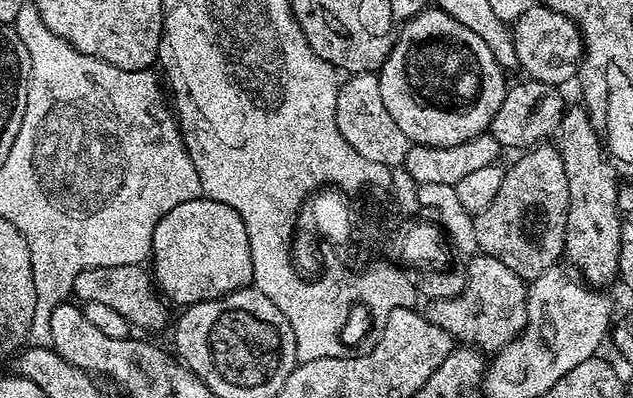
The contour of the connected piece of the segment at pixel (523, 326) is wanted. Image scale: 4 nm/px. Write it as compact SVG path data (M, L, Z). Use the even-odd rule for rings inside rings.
M474 256L469 262L466 291L455 298L442 298L432 303L428 317L459 343L477 344L494 352L527 329L528 286L519 274L508 268L508 264L500 264L500 260L489 256Z

